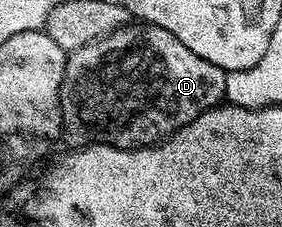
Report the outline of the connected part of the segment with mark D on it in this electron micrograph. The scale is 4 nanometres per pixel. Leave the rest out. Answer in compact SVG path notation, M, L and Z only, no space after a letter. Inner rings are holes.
M126 24L68 51L61 116L66 127L86 126L113 134L112 141L124 150L156 146L203 111L222 105L226 73L191 52L167 28Z

